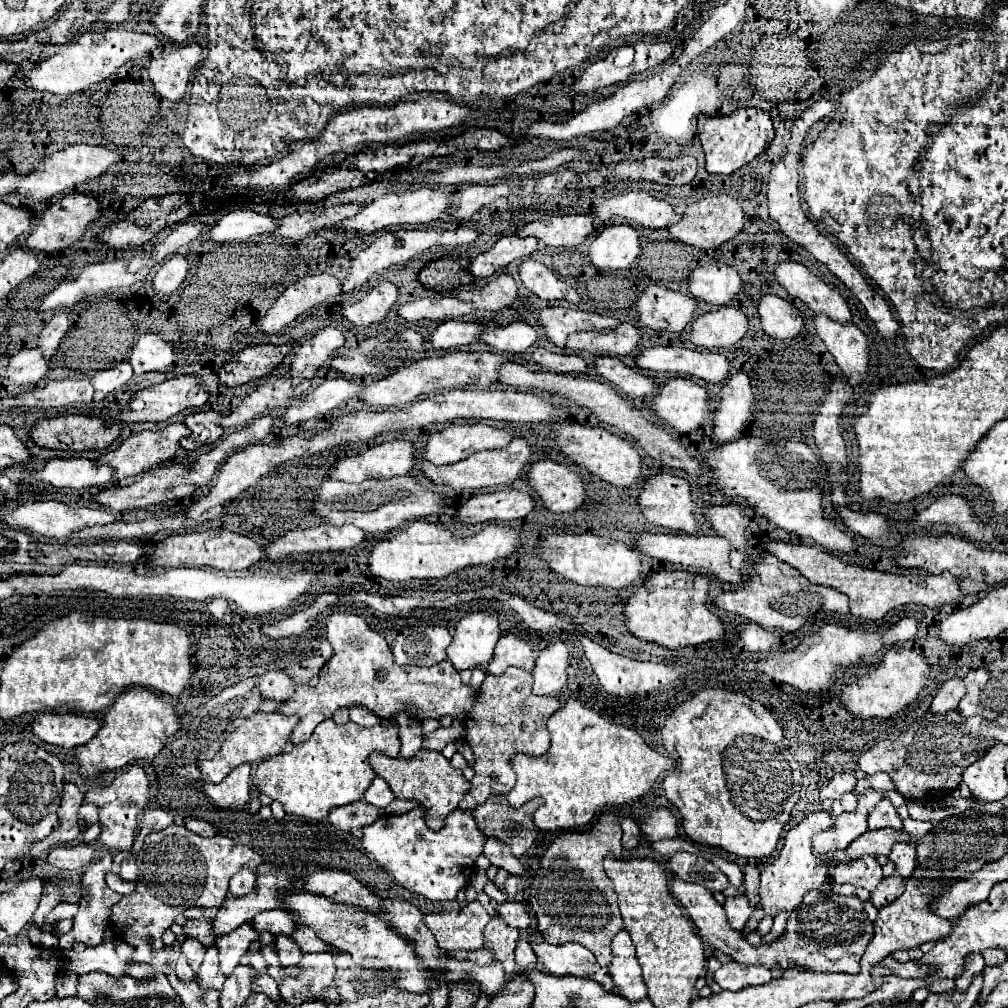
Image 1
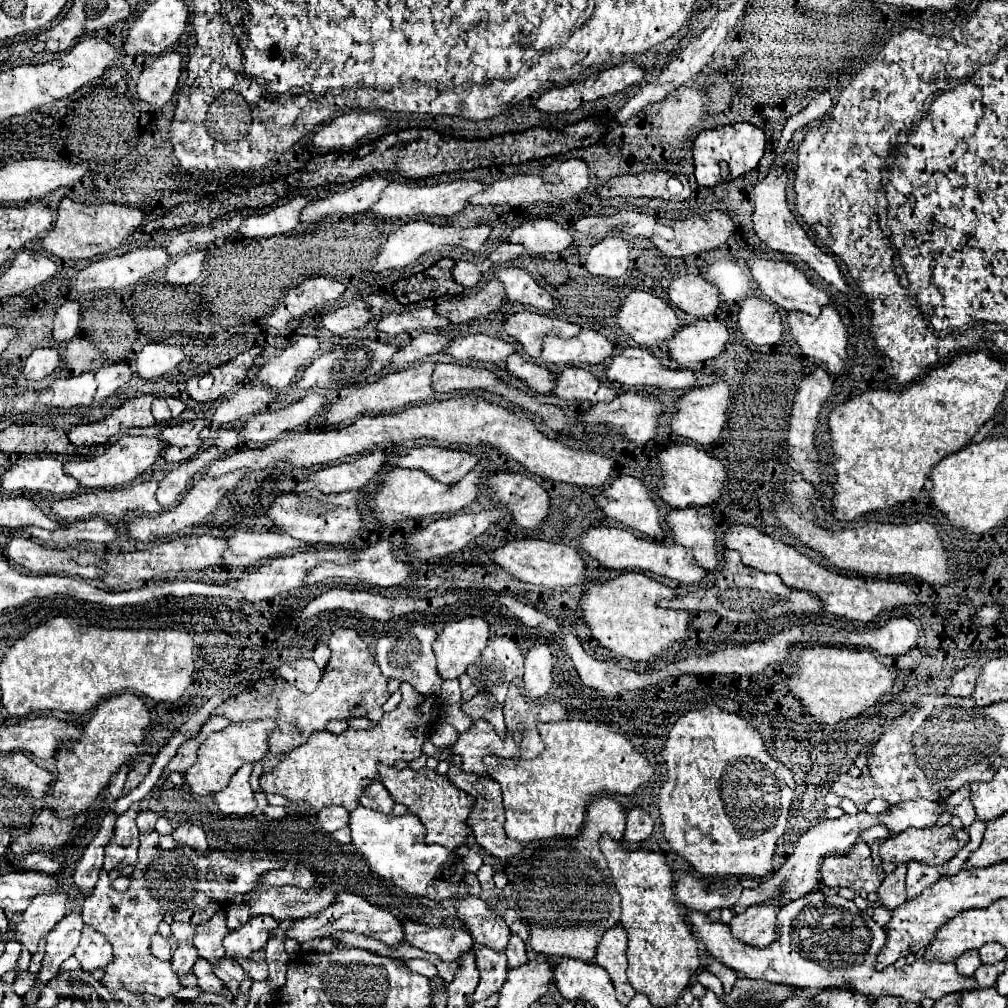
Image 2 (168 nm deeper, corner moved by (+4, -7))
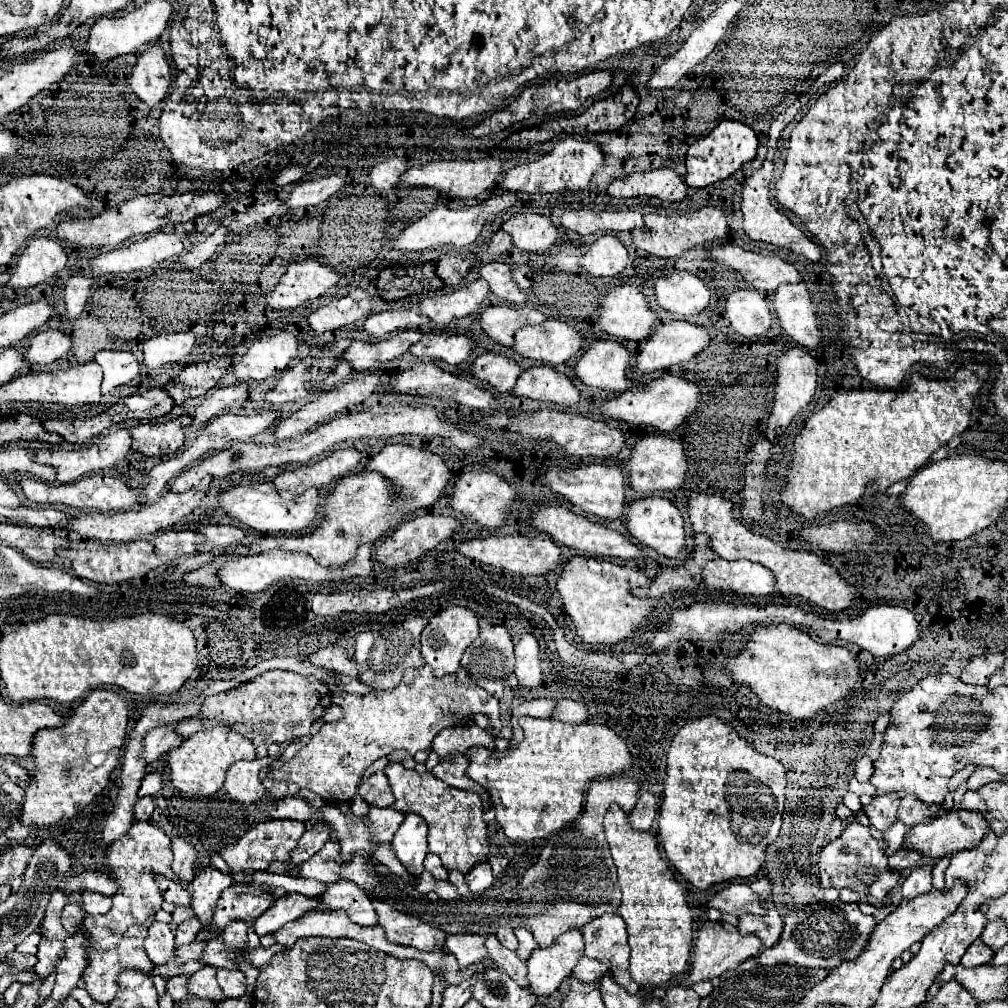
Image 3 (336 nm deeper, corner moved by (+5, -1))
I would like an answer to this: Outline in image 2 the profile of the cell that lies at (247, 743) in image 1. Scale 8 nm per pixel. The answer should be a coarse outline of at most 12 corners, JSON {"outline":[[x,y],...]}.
{"outline":[[272,720],[232,722],[212,732],[184,772],[192,792],[228,786],[268,752]]}

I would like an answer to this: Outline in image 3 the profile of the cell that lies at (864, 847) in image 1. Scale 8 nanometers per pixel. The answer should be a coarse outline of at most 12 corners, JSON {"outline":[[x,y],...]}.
{"outline":[[945,812],[903,840],[937,860],[975,848],[989,828],[981,814]]}

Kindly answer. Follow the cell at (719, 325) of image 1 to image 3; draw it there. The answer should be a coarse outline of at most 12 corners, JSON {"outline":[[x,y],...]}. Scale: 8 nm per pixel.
{"outline":[[665,322],[639,348],[645,374],[687,362],[707,348],[705,326]]}

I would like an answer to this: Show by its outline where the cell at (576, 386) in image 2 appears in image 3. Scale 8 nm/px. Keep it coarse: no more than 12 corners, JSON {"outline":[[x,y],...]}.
{"outline":[[527,368],[511,390],[517,396],[579,402],[573,378],[549,368]]}

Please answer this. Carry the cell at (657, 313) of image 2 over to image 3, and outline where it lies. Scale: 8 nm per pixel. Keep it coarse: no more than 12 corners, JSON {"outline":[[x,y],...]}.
{"outline":[[615,286],[595,324],[617,340],[645,340],[659,316],[637,286]]}

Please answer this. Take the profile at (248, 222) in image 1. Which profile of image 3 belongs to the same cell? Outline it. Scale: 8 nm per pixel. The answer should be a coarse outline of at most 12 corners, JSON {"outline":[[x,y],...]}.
{"outline":[[339,176],[301,182],[287,196],[289,210],[317,206],[335,194]]}

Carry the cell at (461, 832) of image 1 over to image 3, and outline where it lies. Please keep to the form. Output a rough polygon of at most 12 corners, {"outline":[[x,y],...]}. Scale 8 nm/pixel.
{"outline":[[407,814],[389,846],[411,874],[421,874],[427,822]]}

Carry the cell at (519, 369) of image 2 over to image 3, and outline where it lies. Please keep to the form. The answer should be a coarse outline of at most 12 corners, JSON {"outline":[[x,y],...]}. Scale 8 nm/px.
{"outline":[[485,352],[473,376],[499,392],[515,386],[523,366],[501,352]]}

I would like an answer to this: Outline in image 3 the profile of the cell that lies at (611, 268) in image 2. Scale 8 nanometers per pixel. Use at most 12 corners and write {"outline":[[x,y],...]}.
{"outline":[[613,234],[599,236],[581,266],[593,276],[615,276],[627,250]]}

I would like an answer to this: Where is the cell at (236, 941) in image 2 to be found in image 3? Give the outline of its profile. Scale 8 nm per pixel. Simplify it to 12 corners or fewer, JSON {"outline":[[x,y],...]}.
{"outline":[[285,894],[253,922],[259,938],[311,910],[323,910],[317,898]]}

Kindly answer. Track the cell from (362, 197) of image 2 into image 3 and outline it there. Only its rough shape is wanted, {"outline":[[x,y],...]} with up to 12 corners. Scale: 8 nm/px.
{"outline":[[401,158],[377,164],[369,174],[369,186],[385,192],[397,182],[409,164]]}

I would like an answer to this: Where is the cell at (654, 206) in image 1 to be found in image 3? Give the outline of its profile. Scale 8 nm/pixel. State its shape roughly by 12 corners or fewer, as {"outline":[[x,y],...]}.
{"outline":[[567,210],[561,226],[581,236],[643,228],[633,210]]}

